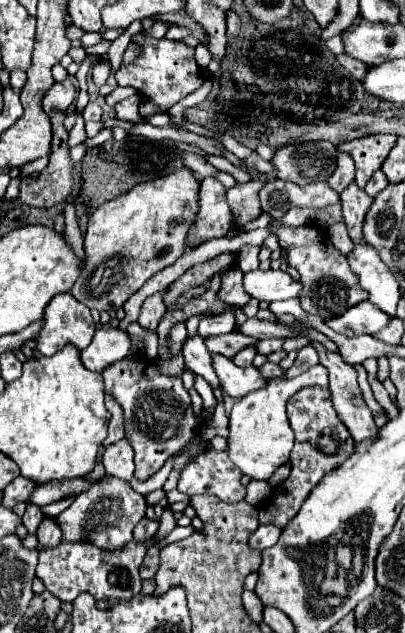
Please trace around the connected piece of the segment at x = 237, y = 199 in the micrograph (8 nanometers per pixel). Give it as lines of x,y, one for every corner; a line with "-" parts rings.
263,182
237,184
231,190
227,190
227,202
229,202
233,216
235,216
235,228
231,228
231,234
227,234
227,238
237,236
241,224
255,220
261,214
259,188
263,188

